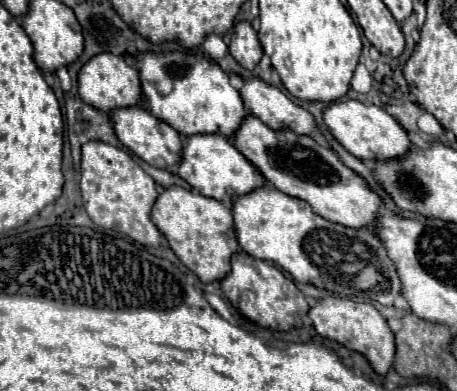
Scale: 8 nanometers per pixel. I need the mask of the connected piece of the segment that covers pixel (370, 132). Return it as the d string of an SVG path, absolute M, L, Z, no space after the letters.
M342 100L332 102L322 112L326 128L332 132L332 136L356 158L364 162L376 160L376 156L400 156L404 148L408 148L410 140L406 136L406 130L382 108L374 104L364 104L360 100Z

